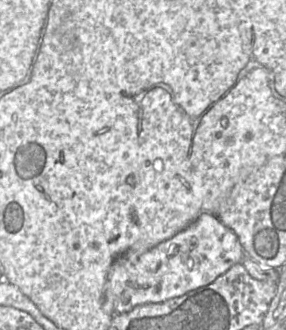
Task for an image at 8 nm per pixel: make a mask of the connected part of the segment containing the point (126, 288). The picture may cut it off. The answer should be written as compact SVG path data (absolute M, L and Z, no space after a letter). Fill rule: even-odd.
M213 213L201 214L187 228L147 250L129 250L118 256L105 285L105 310L121 314L134 307L163 302L212 283L246 256L237 235Z

